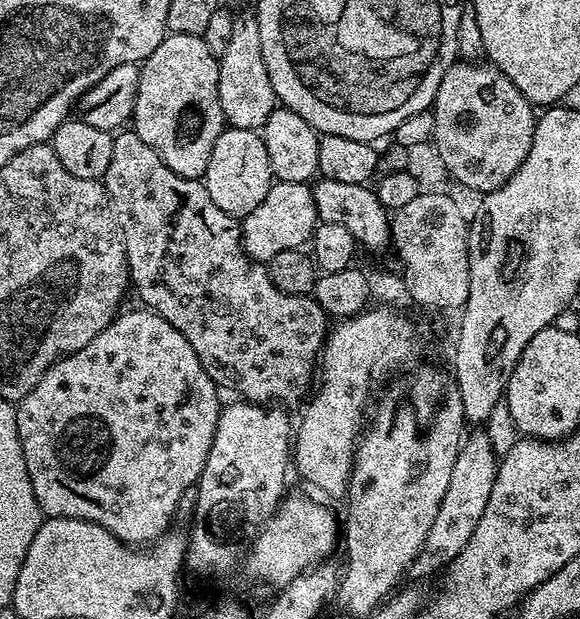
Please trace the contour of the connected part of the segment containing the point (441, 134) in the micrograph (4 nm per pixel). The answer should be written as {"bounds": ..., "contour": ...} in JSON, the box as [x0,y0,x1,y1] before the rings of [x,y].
{"bounds":[430,62,538,194],"contour":[[[457,62],[450,66],[450,70],[446,72],[442,78],[442,86],[438,86],[438,94],[435,102],[432,103],[430,111],[434,114],[434,134],[431,143],[436,144],[436,152],[440,155],[440,160],[444,163],[444,168],[461,184],[464,188],[469,188],[472,192],[480,192],[479,194],[487,194],[498,190],[507,182],[509,178],[518,170],[518,166],[522,166],[522,162],[526,162],[526,156],[530,154],[530,146],[534,142],[534,130],[538,119],[537,113],[534,111],[532,103],[524,97],[522,90],[518,90],[518,86],[514,86],[514,82],[510,82],[510,78],[506,78],[506,74],[502,74],[502,70],[493,66],[488,62]]]}

